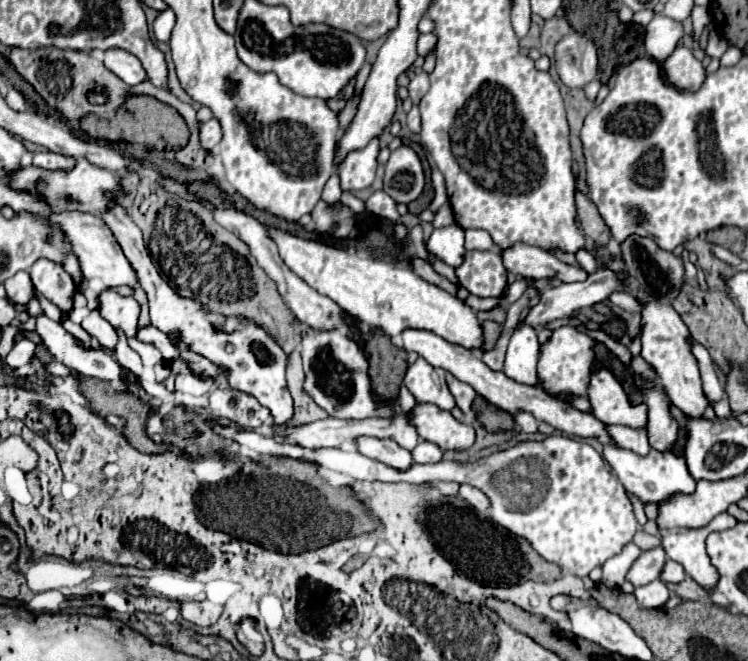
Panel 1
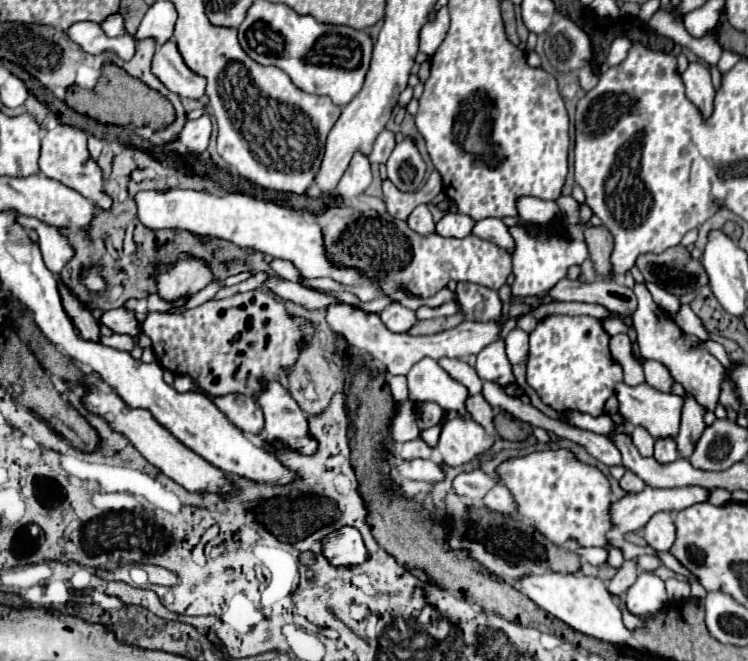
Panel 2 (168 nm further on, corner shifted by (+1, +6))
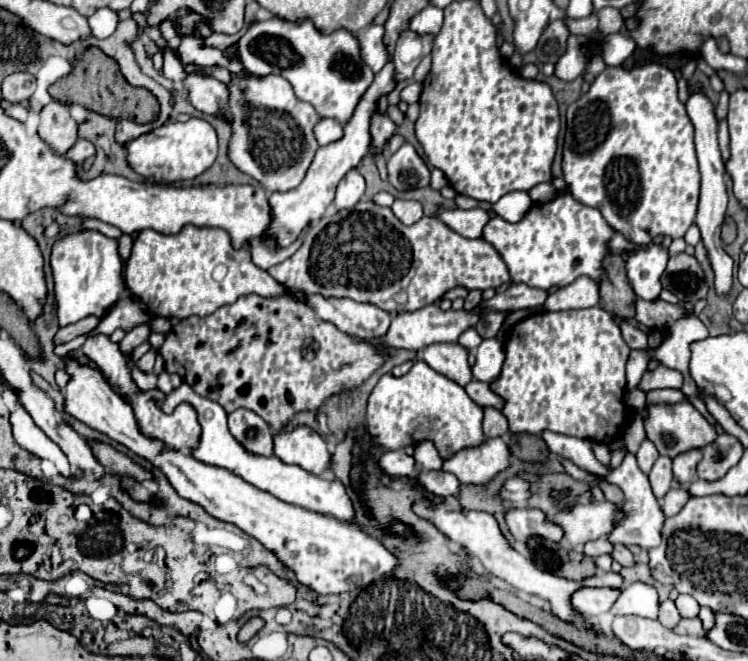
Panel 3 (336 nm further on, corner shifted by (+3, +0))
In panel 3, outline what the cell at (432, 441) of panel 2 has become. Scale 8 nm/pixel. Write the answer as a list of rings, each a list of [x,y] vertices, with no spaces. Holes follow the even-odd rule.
[[[423,440],[423,444],[415,444],[415,454],[413,458],[423,470],[441,470],[441,456],[435,452],[435,444],[431,440]]]

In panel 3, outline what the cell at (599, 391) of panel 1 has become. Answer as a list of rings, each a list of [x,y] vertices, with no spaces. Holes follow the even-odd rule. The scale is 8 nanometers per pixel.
[[[689,402],[649,404],[647,418],[645,418],[645,432],[647,432],[647,438],[659,450],[659,454],[669,456],[669,458],[675,458],[677,454],[681,454],[689,448],[703,448],[705,444],[713,442],[717,436],[713,426]]]

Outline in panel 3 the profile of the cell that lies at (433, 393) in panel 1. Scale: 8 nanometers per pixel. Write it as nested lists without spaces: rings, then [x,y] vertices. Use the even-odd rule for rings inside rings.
[[[417,360],[403,378],[385,374],[371,392],[367,404],[367,430],[375,444],[385,450],[399,450],[413,446],[413,442],[433,440],[441,458],[481,444],[485,440],[481,420],[483,408],[479,408],[459,384],[447,380],[423,360]]]

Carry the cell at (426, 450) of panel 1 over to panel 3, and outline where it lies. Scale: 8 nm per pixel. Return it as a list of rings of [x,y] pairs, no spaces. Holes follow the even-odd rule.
[[[385,450],[379,458],[379,468],[385,476],[407,476],[413,478],[419,472],[419,466],[413,456],[405,454],[403,450]]]

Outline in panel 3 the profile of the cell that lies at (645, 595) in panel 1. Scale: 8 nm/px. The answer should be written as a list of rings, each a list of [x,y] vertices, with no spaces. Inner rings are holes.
[[[635,582],[621,590],[619,600],[613,604],[611,614],[623,616],[623,614],[635,614],[643,618],[655,620],[659,614],[659,594],[651,584]]]

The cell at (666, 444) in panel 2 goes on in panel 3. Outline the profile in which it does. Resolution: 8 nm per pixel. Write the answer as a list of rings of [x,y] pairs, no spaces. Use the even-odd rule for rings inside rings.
[[[659,456],[657,462],[653,464],[651,472],[649,472],[649,480],[651,480],[651,488],[653,494],[657,498],[665,496],[671,486],[673,486],[673,472],[671,472],[671,458],[669,456]]]

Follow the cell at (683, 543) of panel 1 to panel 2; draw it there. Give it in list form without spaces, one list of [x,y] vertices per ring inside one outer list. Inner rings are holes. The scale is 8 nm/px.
[[[657,512],[649,518],[649,522],[641,528],[643,538],[655,550],[669,550],[673,544],[673,518],[669,512]]]

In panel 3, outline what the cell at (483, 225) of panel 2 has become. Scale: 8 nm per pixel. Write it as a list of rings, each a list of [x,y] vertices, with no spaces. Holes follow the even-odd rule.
[[[441,208],[439,220],[465,238],[483,238],[483,224],[487,224],[487,220],[491,220],[491,216],[483,208],[473,208],[473,210]]]

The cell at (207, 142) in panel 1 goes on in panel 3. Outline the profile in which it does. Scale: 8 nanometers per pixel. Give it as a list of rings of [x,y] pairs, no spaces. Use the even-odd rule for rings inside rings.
[[[191,118],[189,122],[171,122],[137,140],[127,142],[127,162],[131,168],[153,182],[191,180],[205,172],[217,156],[217,136],[207,120]]]

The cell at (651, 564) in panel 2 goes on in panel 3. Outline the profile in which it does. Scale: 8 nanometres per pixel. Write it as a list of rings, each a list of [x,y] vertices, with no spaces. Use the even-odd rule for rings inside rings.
[[[615,544],[615,550],[613,550],[611,556],[613,556],[621,566],[635,566],[635,564],[637,564],[635,556],[633,556],[623,544]]]

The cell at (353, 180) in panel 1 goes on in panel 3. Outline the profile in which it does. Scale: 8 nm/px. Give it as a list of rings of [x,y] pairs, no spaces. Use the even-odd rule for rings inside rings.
[[[357,168],[349,170],[343,180],[337,186],[337,196],[335,196],[335,206],[341,208],[353,208],[361,198],[365,196],[365,178]]]

